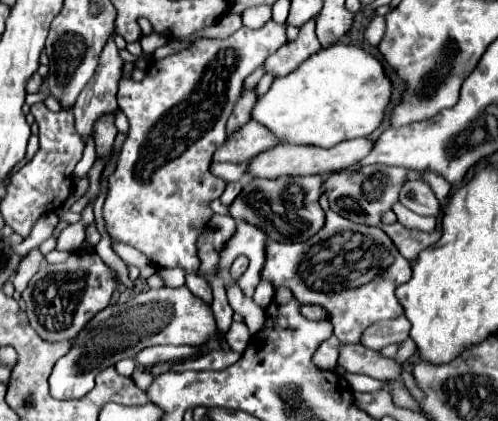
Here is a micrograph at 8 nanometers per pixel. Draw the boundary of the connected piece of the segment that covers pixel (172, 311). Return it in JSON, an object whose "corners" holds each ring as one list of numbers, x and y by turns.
{"corners":[[187,287,149,289,149,291,139,293,137,297,129,299,125,305,109,305,107,309,99,311,89,321,89,325,79,333,79,337,73,339,71,351,55,363,53,373,49,377,51,395,55,399,79,399,79,397,83,397,85,393,89,393,93,389,95,377,105,367,111,367,111,365,115,365,117,361,121,361,125,357,135,357,135,353,139,353,145,347,153,347,153,345,191,345,191,347,199,347,199,345,205,345,209,341,215,341,217,337,221,337,221,333,217,329,211,305,201,301,199,297,195,297]]}

